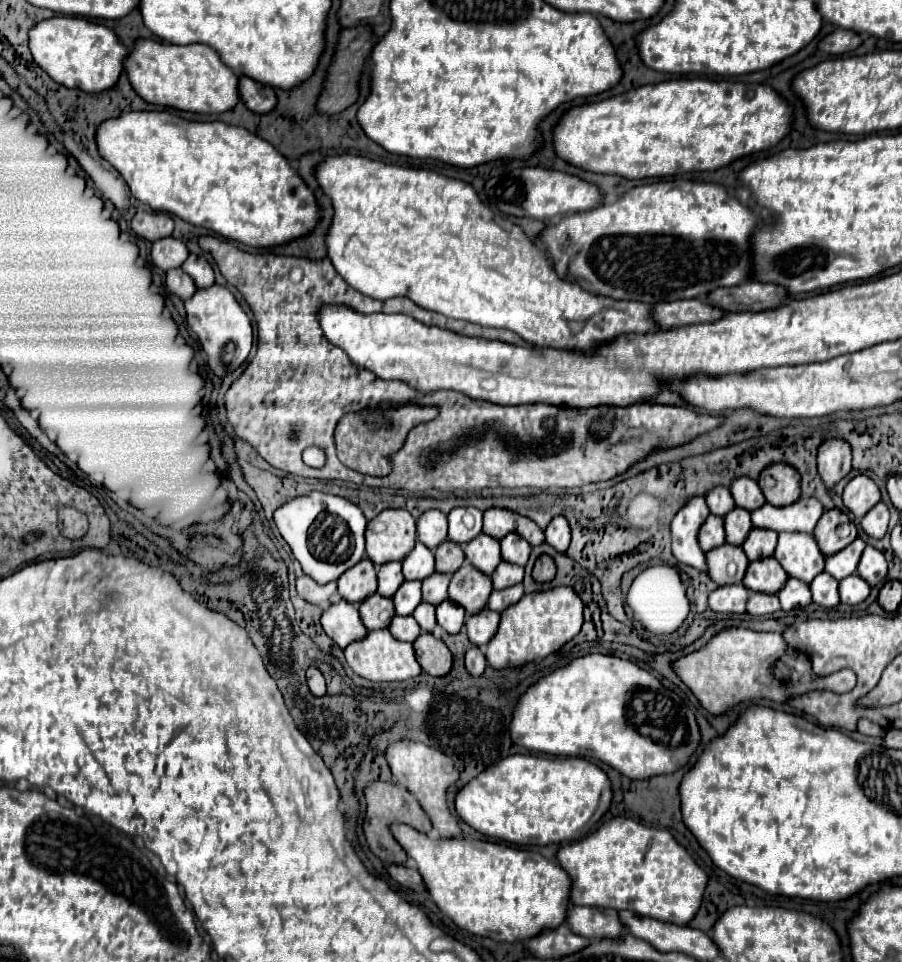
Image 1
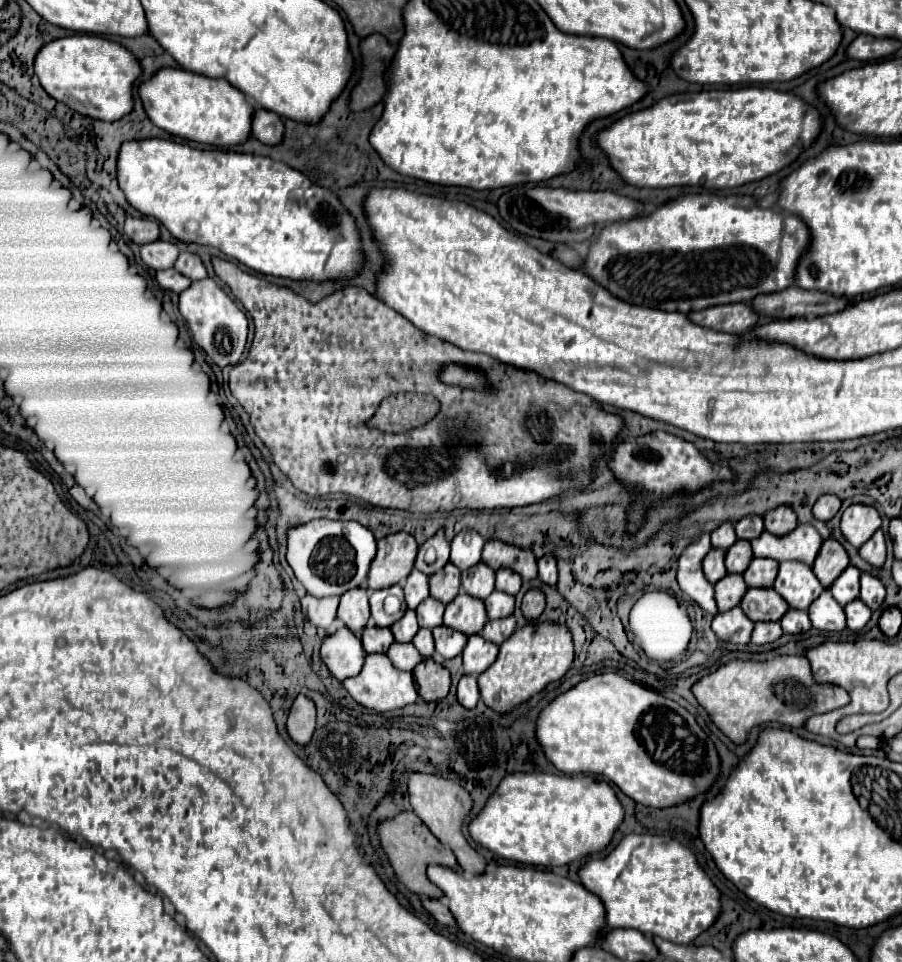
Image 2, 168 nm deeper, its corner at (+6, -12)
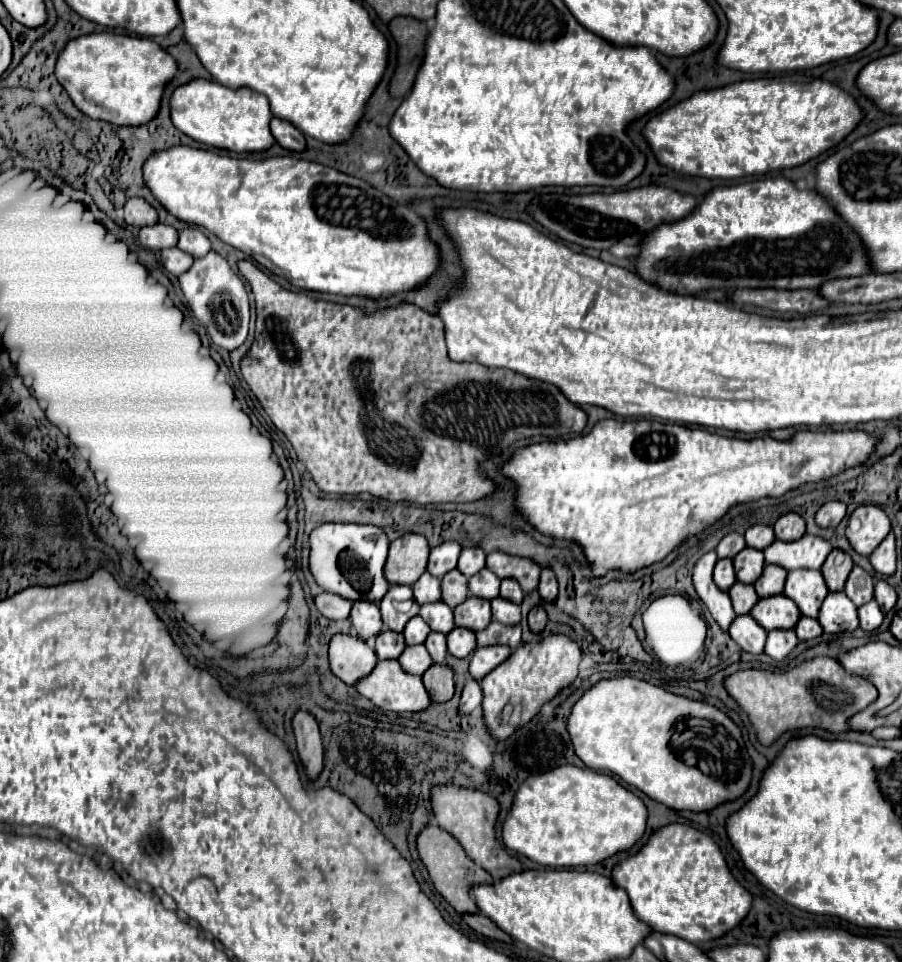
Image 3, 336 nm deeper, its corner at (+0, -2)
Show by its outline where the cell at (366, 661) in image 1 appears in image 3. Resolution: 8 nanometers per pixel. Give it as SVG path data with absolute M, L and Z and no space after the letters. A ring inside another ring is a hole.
M381 659L375 669L355 683L355 689L381 709L421 711L431 703L419 675L407 675L397 659Z

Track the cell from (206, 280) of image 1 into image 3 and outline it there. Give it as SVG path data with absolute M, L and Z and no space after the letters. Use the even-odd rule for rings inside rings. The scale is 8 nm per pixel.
M187 227L185 231L179 233L179 243L177 247L189 255L193 255L195 259L205 257L211 251L211 243L209 239L203 235L203 231L199 231L197 227Z

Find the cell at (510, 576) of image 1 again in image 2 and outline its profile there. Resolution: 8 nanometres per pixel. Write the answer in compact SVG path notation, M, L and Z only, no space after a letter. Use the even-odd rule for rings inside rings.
M493 591L487 599L485 599L485 609L487 609L487 617L489 619L503 619L509 617L515 609L515 597L509 597L507 593L499 593Z

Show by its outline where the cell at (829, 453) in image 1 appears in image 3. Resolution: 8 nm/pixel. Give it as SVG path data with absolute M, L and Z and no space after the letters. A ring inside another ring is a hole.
M827 501L821 505L821 509L817 511L815 515L815 521L821 525L821 527L837 527L841 523L841 519L845 517L845 509L847 505L841 503L841 501Z

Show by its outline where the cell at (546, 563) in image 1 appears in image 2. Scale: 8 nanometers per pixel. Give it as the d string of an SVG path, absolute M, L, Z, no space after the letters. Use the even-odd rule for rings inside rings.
M531 589L527 591L527 595L523 597L523 605L521 605L521 611L525 615L525 619L531 623L535 619L539 619L539 615L543 613L545 609L545 597L539 589Z

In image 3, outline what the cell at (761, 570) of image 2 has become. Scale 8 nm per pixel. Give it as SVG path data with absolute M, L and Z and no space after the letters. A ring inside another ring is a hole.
M767 563L763 567L761 577L755 581L755 591L759 597L769 597L769 595L777 595L783 591L783 583L785 583L785 575L787 571L779 565L771 565Z

